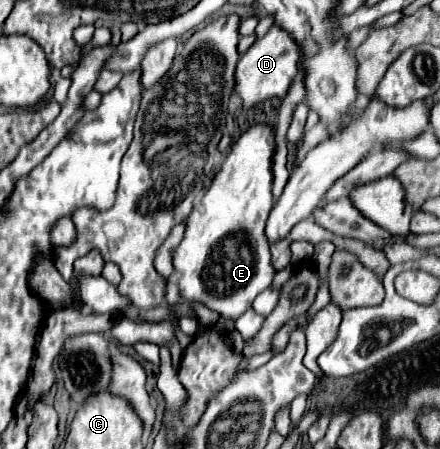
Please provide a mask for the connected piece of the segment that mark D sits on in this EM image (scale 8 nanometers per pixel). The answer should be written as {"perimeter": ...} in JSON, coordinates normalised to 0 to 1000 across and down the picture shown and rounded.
{"perimeter":[[[616,58],[611,71],[584,89],[557,125],[539,138],[534,151],[534,209],[548,218],[548,241],[566,245],[580,232],[611,218],[643,218],[680,156],[680,98],[670,98],[657,76],[630,58]]]}

